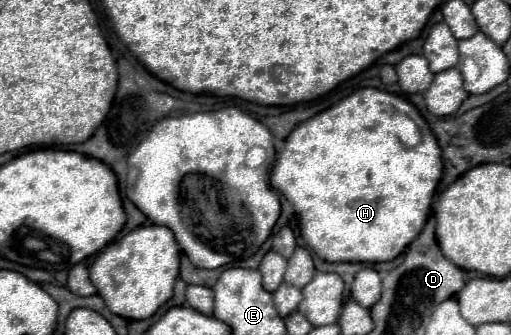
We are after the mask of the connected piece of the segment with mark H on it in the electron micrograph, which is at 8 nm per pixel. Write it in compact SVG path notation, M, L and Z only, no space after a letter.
M375 87L360 88L345 97L343 101L335 104L335 107L326 109L323 113L299 123L287 137L285 149L276 156L270 173L271 186L280 191L293 205L299 220L300 234L305 243L323 259L330 263L335 262L358 262L358 263L381 263L391 261L402 254L410 243L421 233L424 225L431 214L431 204L436 193L437 186L443 174L442 150L437 143L437 137L429 129L428 123L423 119L415 105L411 105L407 99L379 91Z

